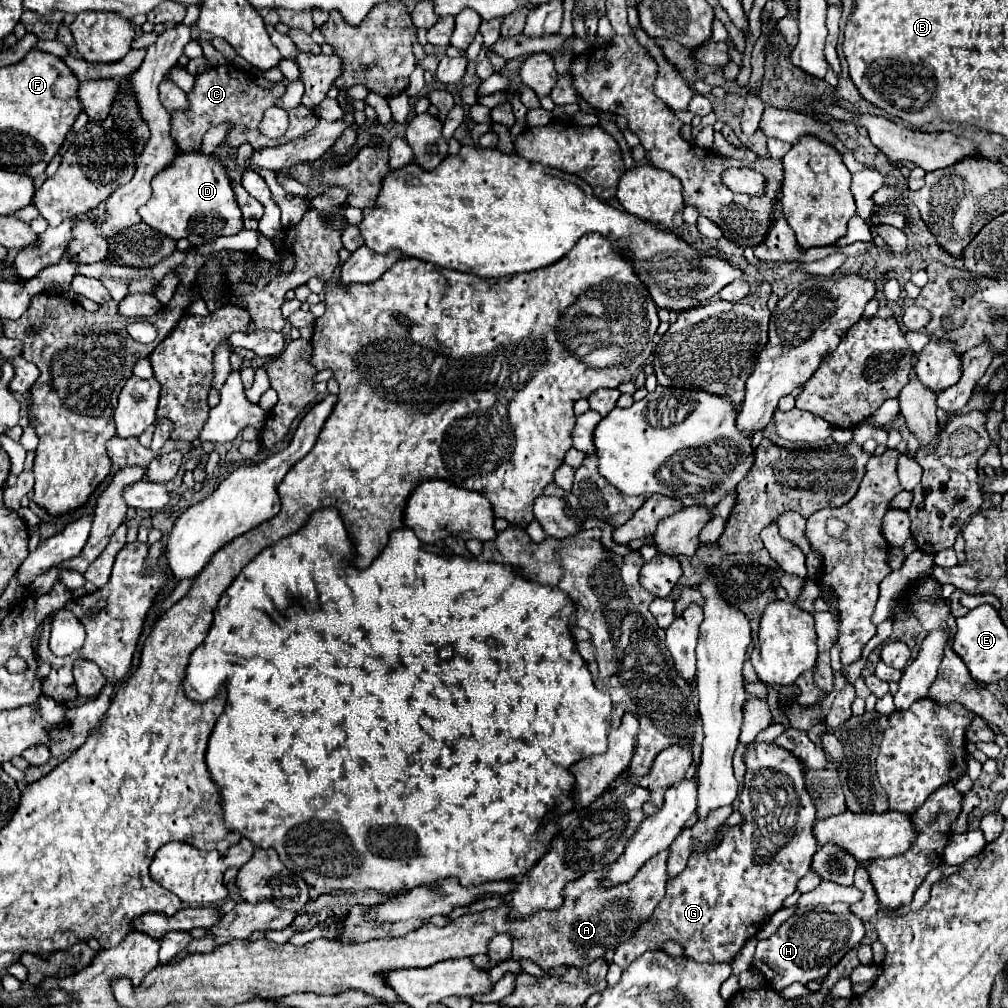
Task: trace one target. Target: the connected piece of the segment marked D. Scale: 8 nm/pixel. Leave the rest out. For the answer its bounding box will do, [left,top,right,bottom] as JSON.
[139,150,243,246]

